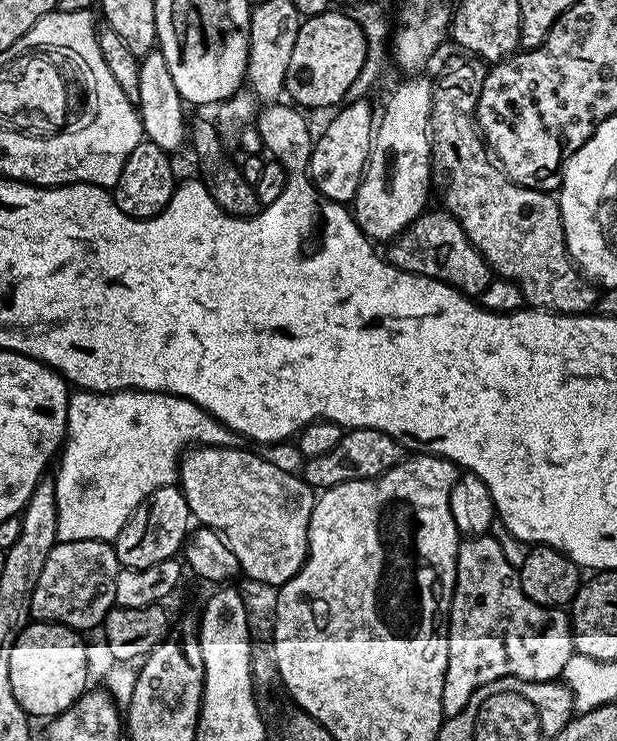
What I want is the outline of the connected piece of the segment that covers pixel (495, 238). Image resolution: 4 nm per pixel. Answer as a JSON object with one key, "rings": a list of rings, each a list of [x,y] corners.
{"rings":[[[456,54],[456,55],[460,55],[460,56],[454,57],[453,60],[449,62],[448,69],[446,69],[445,72],[442,73],[440,77],[438,78],[435,77],[435,80],[432,86],[432,109],[430,110],[430,126],[428,127],[428,131],[432,137],[432,184],[434,185],[435,191],[436,191],[436,188],[438,191],[440,191],[440,200],[442,203],[444,203],[441,205],[443,205],[443,207],[448,211],[448,213],[450,213],[450,215],[452,215],[458,221],[458,223],[462,226],[462,230],[466,230],[466,236],[470,238],[470,242],[472,243],[472,245],[474,245],[474,247],[476,247],[476,249],[478,249],[483,254],[484,261],[486,261],[486,263],[492,268],[493,273],[495,273],[497,277],[503,278],[505,280],[513,280],[514,283],[516,283],[516,285],[520,287],[520,289],[522,290],[522,294],[524,295],[525,301],[527,301],[527,303],[531,305],[531,307],[543,308],[545,312],[561,312],[562,315],[564,316],[582,316],[582,315],[591,313],[593,309],[597,307],[597,304],[598,304],[598,288],[597,288],[597,285],[593,283],[593,281],[589,280],[588,277],[585,276],[584,273],[581,272],[580,269],[577,268],[575,264],[573,264],[572,257],[569,256],[568,254],[568,247],[565,246],[564,244],[564,227],[562,226],[562,214],[560,213],[559,199],[557,199],[557,197],[553,195],[551,191],[540,191],[538,189],[528,189],[528,188],[524,188],[522,185],[515,184],[515,182],[513,182],[511,178],[509,178],[507,173],[504,172],[504,169],[501,168],[500,164],[498,164],[497,161],[493,159],[493,157],[490,155],[489,147],[485,143],[485,139],[480,133],[479,125],[476,123],[476,107],[478,106],[480,91],[483,88],[483,80],[486,73],[485,61],[477,60],[468,54]]]}

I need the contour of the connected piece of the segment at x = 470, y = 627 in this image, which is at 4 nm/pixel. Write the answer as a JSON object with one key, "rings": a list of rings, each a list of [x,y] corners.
{"rings":[[[495,535],[470,536],[459,541],[456,549],[456,585],[452,609],[448,612],[448,665],[442,686],[442,710],[445,717],[462,711],[474,690],[498,678],[513,676],[523,680],[556,680],[563,677],[566,662],[574,654],[572,622],[564,608],[543,608],[522,594],[520,573],[503,554]]]}

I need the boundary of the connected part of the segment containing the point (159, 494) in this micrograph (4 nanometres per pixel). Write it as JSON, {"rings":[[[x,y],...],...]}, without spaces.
{"rings":[[[179,487],[154,490],[135,508],[118,538],[114,541],[116,557],[121,568],[145,568],[154,566],[154,562],[173,559],[183,549],[190,535],[190,513],[188,503]]]}

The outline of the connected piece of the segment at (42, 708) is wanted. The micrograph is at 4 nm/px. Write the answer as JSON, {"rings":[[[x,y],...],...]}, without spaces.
{"rings":[[[32,622],[26,630],[22,630],[14,651],[10,653],[10,686],[14,690],[14,698],[18,698],[18,706],[22,706],[22,710],[26,710],[29,717],[58,716],[89,687],[88,652],[84,649],[80,636],[81,633],[77,629],[68,628],[59,622]]]}

